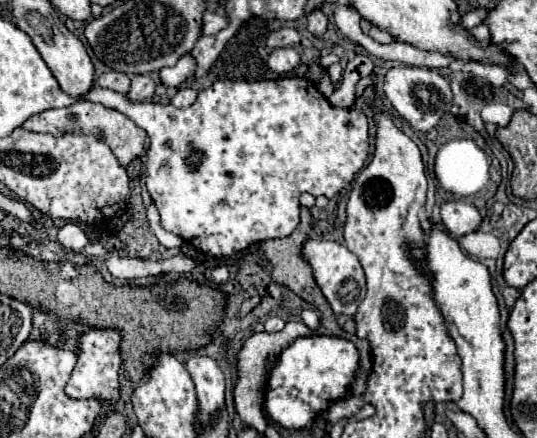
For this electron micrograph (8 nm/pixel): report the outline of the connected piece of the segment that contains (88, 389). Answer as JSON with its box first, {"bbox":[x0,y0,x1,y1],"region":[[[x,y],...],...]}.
{"bbox":[65,329,121,407],"region":[[[89,329],[75,337],[77,341],[77,365],[71,373],[71,379],[65,387],[71,399],[97,399],[101,405],[113,407],[121,399],[119,391],[119,369],[121,369],[121,331],[117,329]]]}

